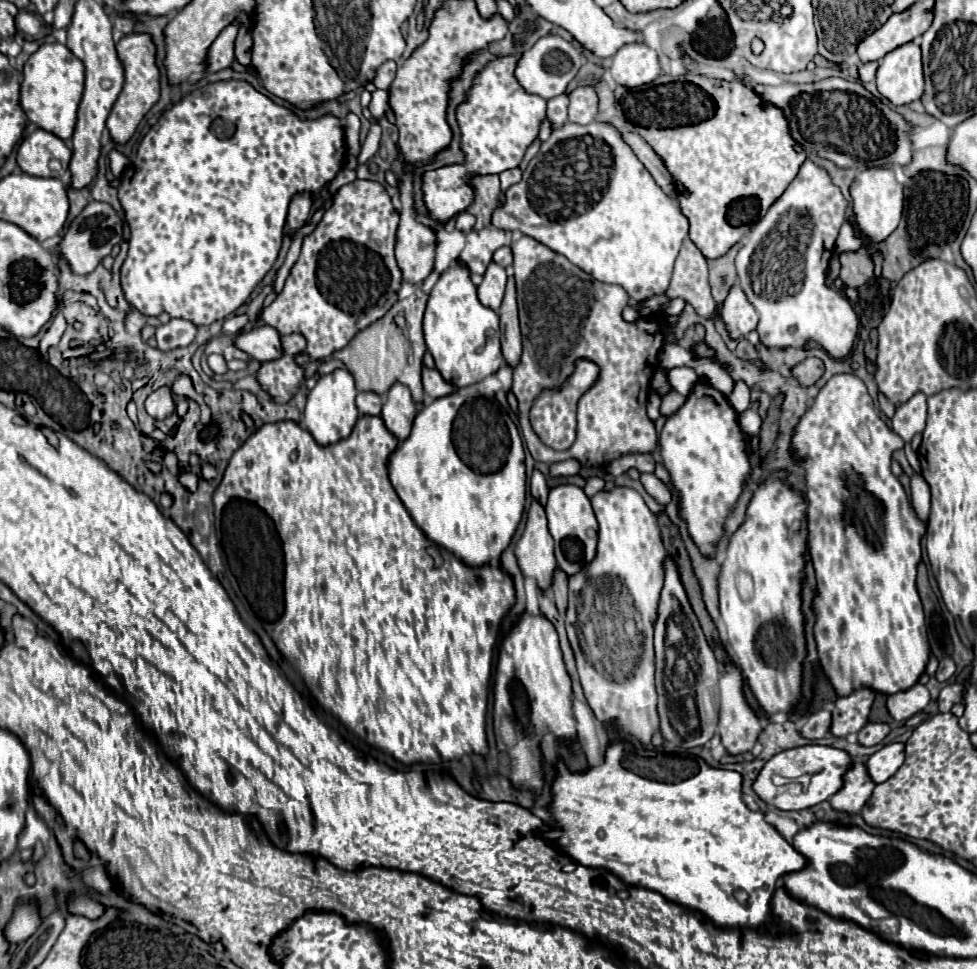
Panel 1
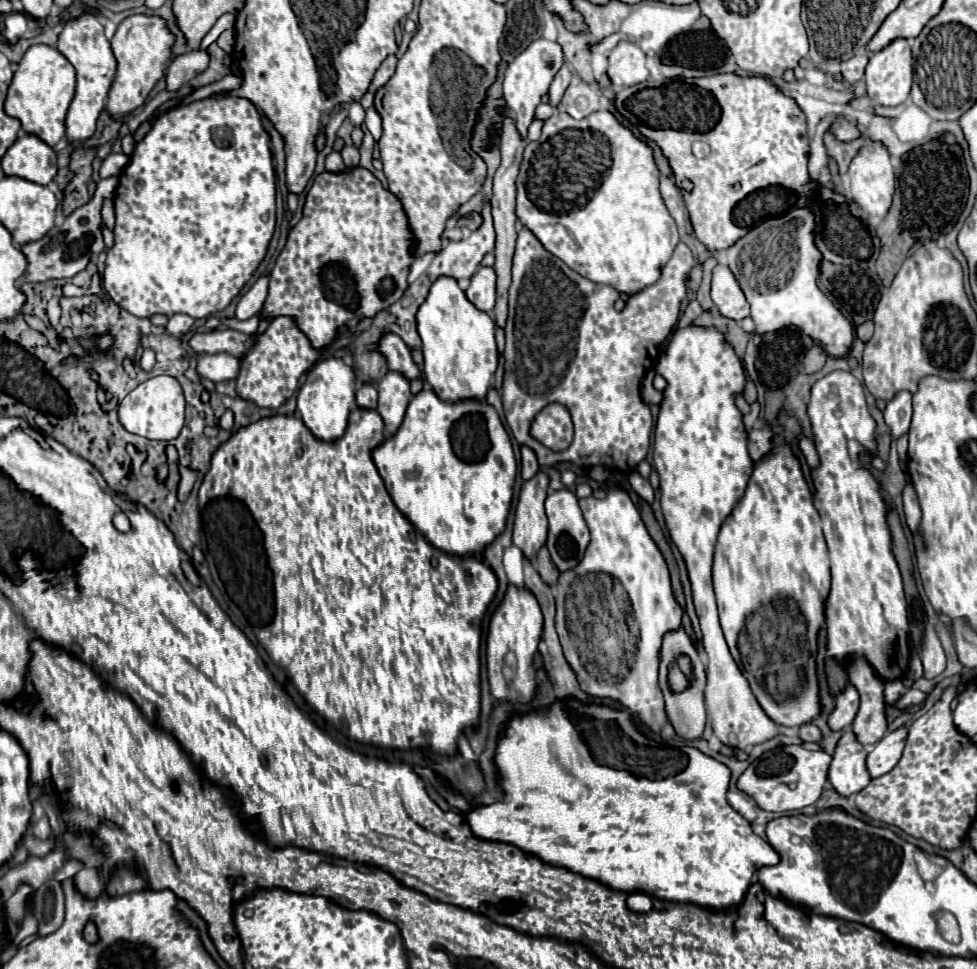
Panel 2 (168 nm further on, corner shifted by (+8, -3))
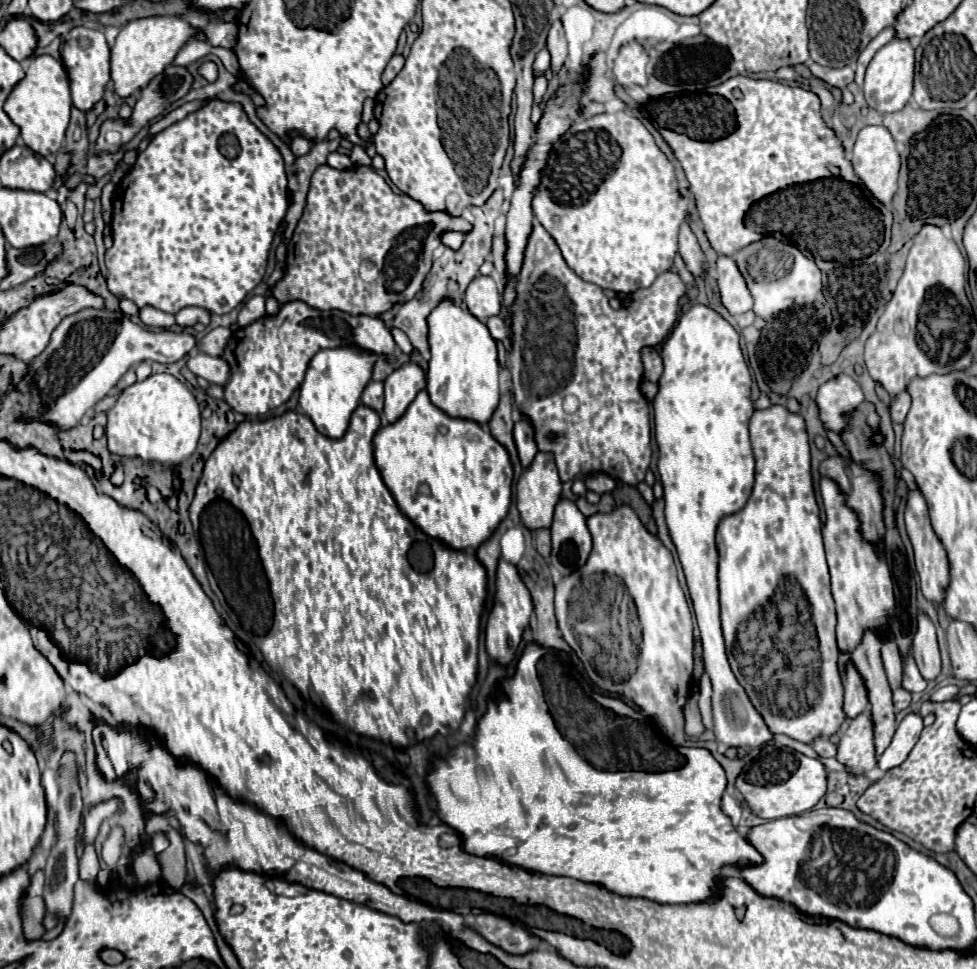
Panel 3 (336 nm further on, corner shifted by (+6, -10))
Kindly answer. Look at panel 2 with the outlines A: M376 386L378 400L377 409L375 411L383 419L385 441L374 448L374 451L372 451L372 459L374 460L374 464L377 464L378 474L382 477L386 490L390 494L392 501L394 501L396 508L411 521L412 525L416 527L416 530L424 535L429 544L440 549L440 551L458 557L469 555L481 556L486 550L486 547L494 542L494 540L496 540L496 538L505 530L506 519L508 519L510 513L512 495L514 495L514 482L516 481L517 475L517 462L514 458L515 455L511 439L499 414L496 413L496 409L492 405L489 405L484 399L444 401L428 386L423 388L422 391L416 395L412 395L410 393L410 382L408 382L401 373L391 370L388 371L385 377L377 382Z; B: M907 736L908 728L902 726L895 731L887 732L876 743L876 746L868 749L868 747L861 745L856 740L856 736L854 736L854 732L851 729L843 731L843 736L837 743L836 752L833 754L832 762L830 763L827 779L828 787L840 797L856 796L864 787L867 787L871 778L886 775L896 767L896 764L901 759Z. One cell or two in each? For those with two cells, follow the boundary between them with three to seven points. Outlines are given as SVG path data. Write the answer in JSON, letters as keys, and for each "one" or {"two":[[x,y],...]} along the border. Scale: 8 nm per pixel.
{"A":{"two":[[413,395],[405,408],[401,423],[390,436],[385,438]]},"B":{"two":[[868,749],[865,767],[871,777]]}}

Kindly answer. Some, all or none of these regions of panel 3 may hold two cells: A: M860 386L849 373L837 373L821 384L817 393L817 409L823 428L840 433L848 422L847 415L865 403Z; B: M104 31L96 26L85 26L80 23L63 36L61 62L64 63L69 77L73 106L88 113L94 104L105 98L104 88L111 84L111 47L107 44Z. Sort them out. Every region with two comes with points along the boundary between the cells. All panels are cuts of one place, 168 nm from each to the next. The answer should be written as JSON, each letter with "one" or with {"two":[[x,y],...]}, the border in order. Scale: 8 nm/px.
{"A":"one","B":"one"}

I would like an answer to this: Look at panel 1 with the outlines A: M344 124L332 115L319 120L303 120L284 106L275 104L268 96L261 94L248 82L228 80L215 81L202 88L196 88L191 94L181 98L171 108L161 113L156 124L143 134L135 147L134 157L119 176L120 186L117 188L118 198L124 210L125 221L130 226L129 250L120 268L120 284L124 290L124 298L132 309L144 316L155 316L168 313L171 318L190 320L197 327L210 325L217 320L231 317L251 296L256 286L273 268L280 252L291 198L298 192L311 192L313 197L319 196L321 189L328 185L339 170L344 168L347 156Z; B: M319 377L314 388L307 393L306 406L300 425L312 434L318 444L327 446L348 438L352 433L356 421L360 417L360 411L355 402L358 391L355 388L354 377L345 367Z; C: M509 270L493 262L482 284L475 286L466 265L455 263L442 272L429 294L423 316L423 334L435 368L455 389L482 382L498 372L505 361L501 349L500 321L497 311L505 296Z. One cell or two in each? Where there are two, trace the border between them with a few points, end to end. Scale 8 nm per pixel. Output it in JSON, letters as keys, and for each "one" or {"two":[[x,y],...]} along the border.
{"A":"one","B":"one","C":{"two":[[477,286],[477,298],[484,305],[496,311]]}}

